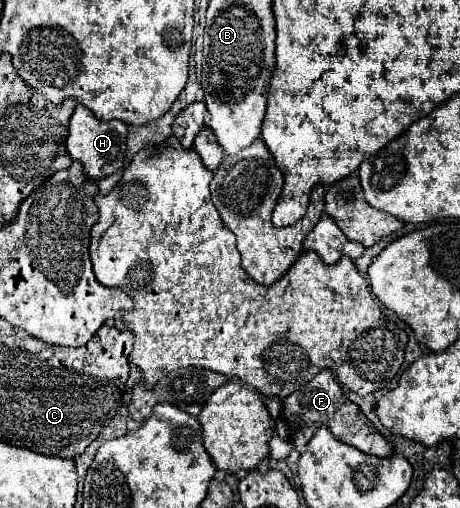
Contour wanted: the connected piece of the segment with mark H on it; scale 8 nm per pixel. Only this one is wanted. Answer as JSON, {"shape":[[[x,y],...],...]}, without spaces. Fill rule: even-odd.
{"shape":[[[78,105],[68,123],[66,149],[72,159],[84,163],[86,175],[90,175],[92,179],[98,181],[98,179],[118,171],[126,163],[126,133],[128,133],[128,125],[124,121],[96,119],[96,115],[92,115],[92,111],[88,111],[84,105]]]}

